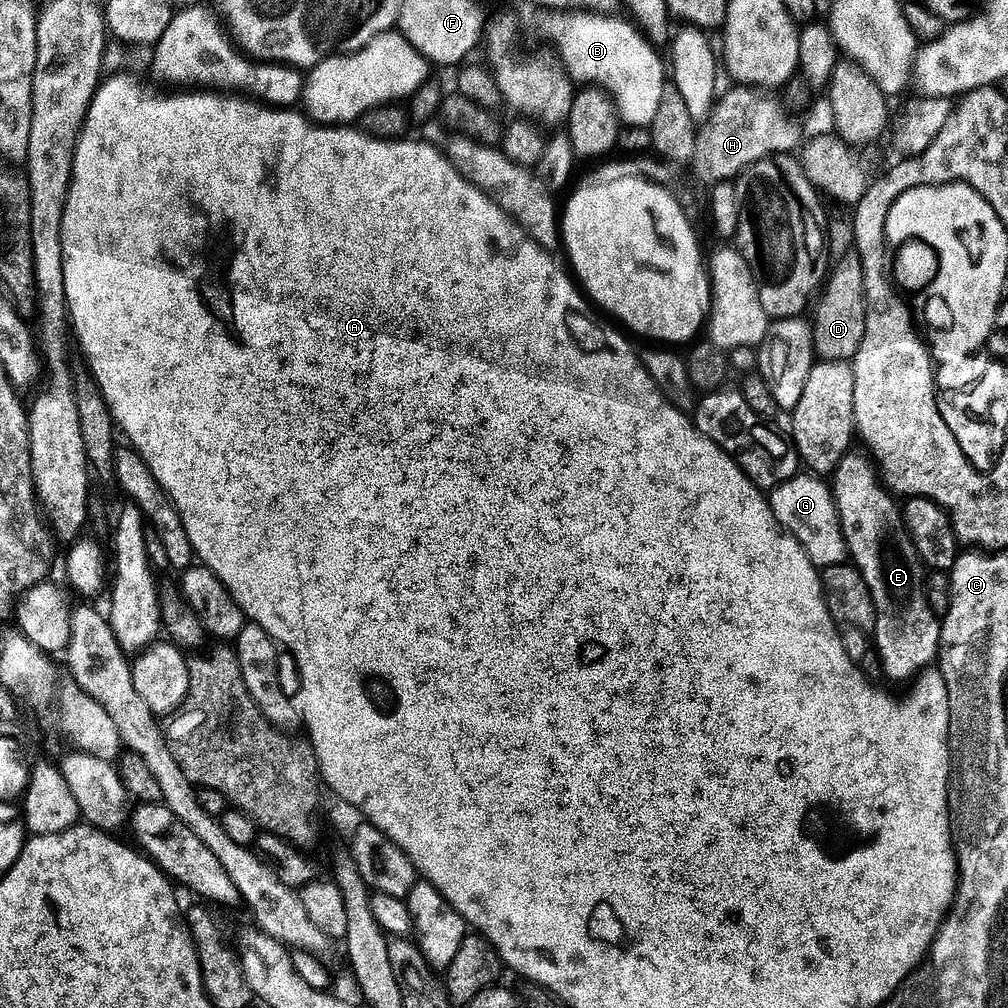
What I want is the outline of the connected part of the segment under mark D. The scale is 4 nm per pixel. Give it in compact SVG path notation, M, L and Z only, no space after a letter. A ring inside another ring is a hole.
M849 252L833 265L819 300L812 319L815 355L824 362L849 363L855 359L866 332L865 278L861 260L855 252Z

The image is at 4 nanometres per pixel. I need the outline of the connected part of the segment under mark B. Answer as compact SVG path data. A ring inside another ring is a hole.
M592 15L589 20L568 20L568 36L560 36L564 28L556 24L556 32L548 28L542 38L555 46L575 83L601 87L612 97L617 115L627 127L649 127L658 113L664 86L668 82L668 72L650 40L627 19L611 15Z

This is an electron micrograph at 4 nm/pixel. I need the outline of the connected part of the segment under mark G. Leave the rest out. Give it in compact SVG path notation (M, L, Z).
M798 474L790 482L771 489L770 503L776 520L804 547L804 552L817 568L823 570L849 559L848 543L842 530L833 489L818 475Z

